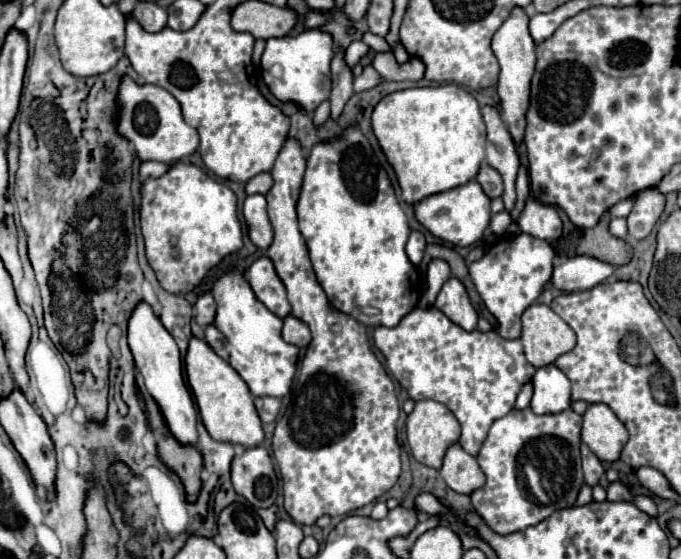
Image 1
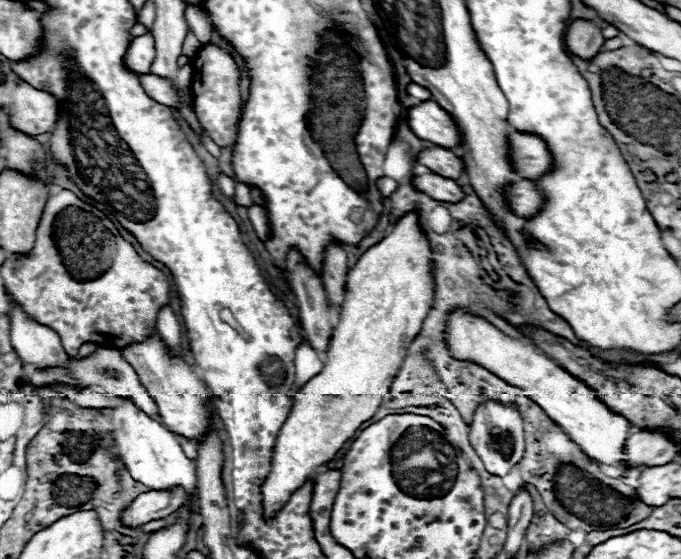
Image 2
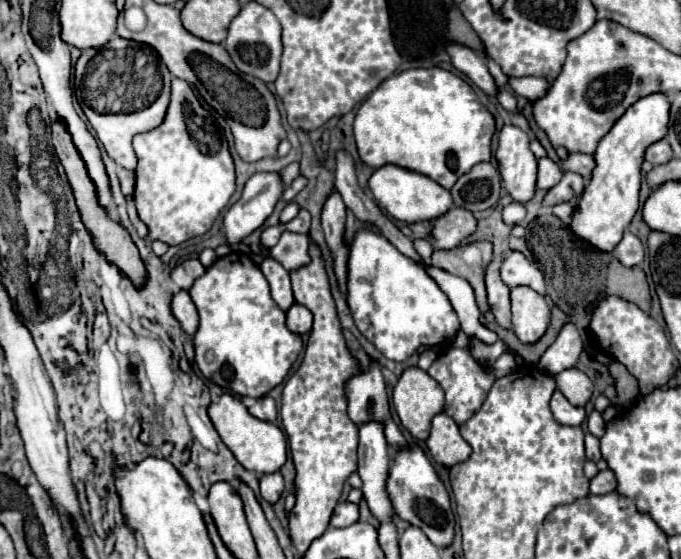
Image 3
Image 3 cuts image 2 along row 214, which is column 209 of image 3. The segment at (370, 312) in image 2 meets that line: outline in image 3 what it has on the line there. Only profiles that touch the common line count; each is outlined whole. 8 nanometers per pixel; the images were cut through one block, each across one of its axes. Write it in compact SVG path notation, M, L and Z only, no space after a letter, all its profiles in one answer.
M222 394L218 398L218 402L212 402L208 406L208 416L214 424L214 428L218 430L222 442L230 448L230 452L236 456L236 460L250 472L256 474L270 474L270 472L278 472L282 468L282 464L286 462L286 436L284 432L272 424L272 422L262 422L258 418L254 418L248 408L236 400L230 394Z

